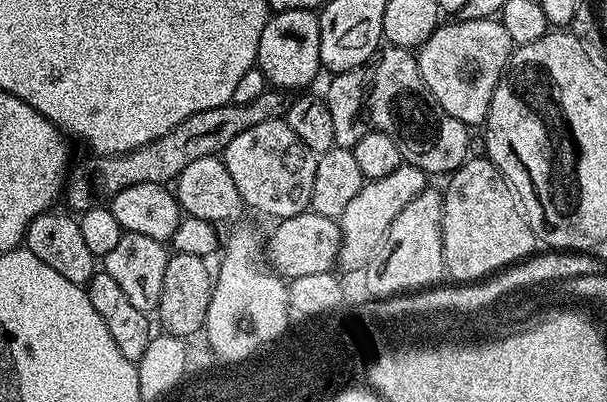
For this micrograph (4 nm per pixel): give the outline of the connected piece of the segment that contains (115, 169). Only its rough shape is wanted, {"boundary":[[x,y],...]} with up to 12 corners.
{"boundary":[[289,90],[204,109],[148,145],[69,168],[81,213],[120,189],[173,184],[244,129],[285,119]]}

